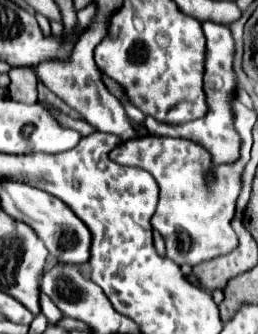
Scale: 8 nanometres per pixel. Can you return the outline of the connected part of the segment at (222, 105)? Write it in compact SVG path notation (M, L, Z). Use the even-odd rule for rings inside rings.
M203 22L203 34L207 38L207 68L205 68L205 92L207 92L207 104L209 104L207 116L203 116L199 120L191 120L181 126L161 124L155 118L147 116L145 126L147 126L149 134L155 134L155 136L187 138L187 140L199 142L211 154L213 164L231 164L231 162L235 162L235 158L239 158L239 146L241 146L241 138L235 132L233 118L231 118L233 102L237 100L237 88L239 88L237 74L233 70L235 40L231 36L229 26L217 24L217 22Z

